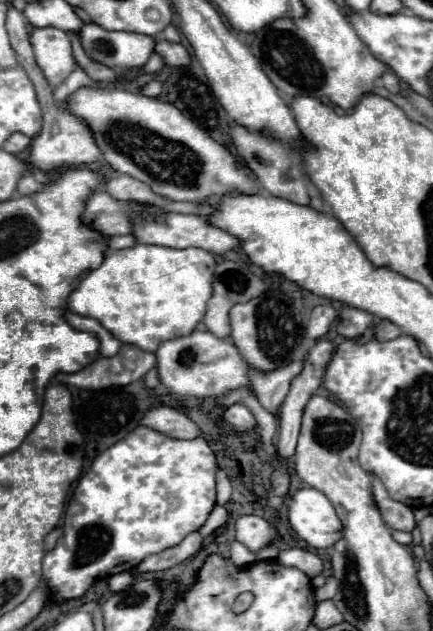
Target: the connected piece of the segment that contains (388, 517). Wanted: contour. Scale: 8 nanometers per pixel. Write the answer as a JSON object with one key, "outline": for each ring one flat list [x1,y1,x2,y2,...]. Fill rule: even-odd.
{"outline":[[372,475,372,479,374,479,374,483,372,483,374,499,380,507,380,513,382,513,382,519,386,521,386,525,392,527,392,529,400,529,400,531,412,531,412,527,416,525,412,509,404,503,398,503,398,501,390,499,382,481,376,475]]}

